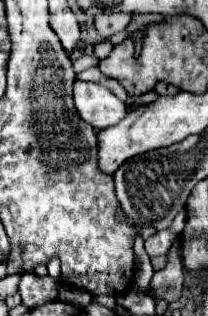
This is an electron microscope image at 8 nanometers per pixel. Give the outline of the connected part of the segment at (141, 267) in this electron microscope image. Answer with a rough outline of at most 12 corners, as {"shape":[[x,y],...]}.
{"shape":[[135,237],[135,283],[149,291],[153,277],[144,239]]}

